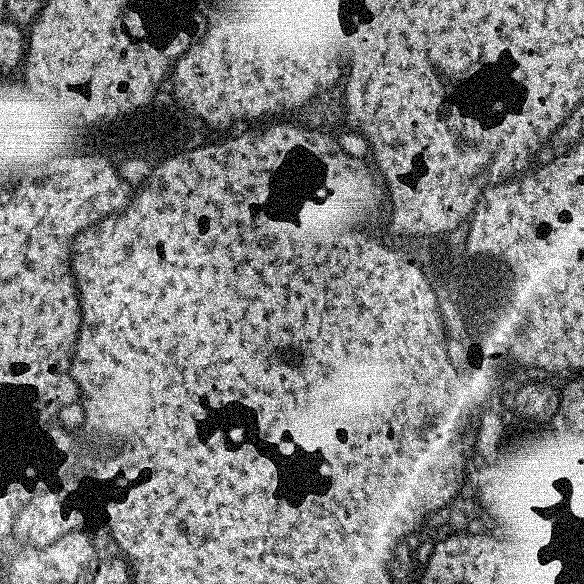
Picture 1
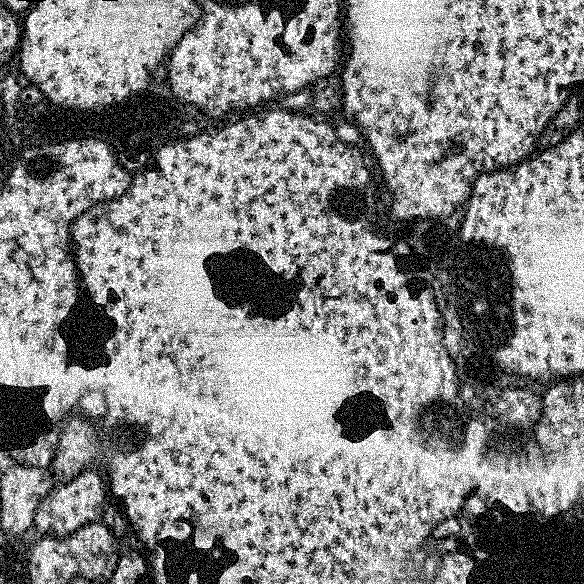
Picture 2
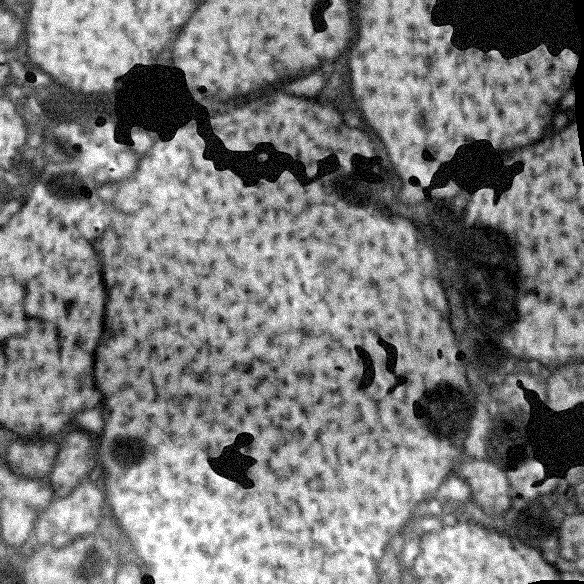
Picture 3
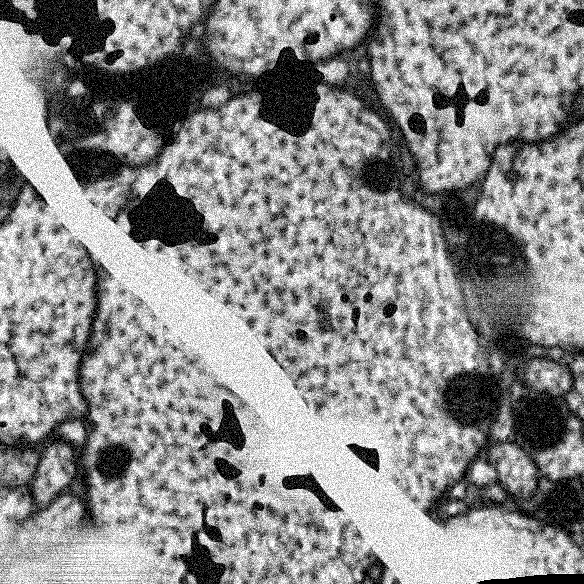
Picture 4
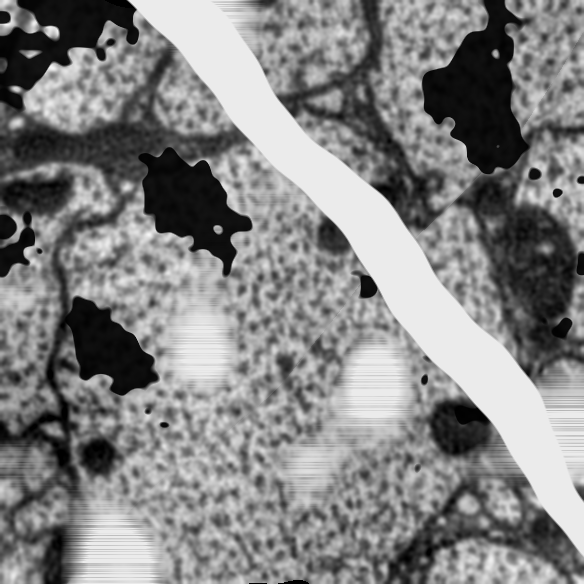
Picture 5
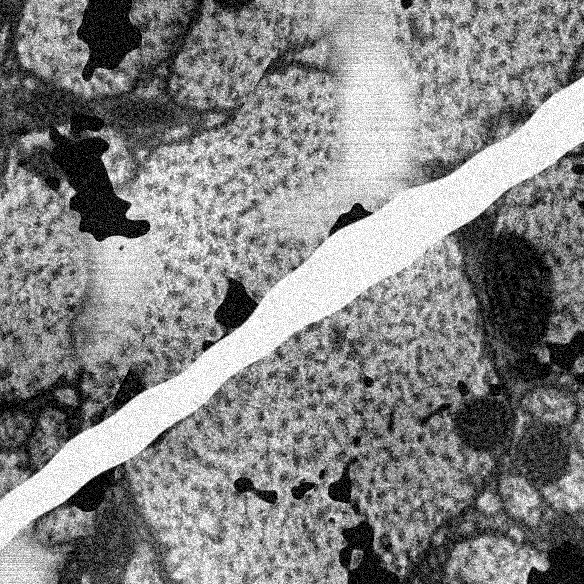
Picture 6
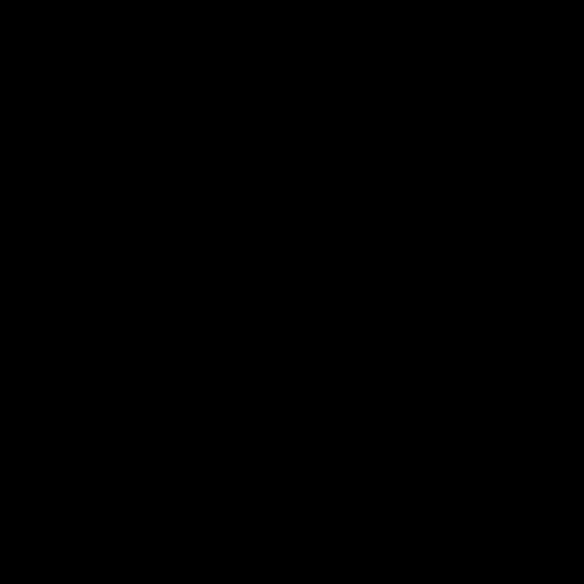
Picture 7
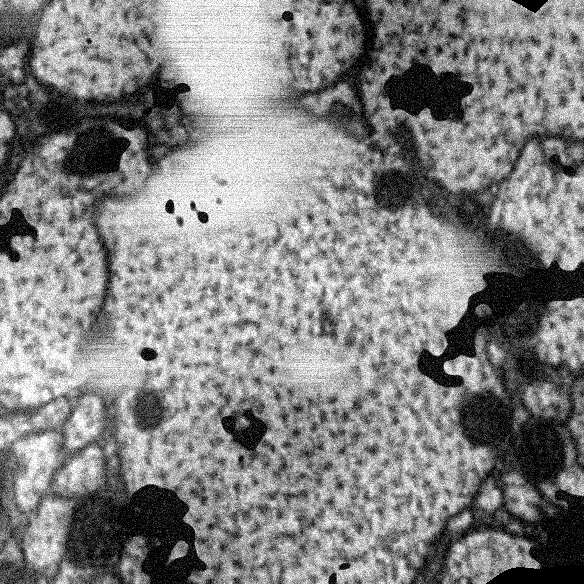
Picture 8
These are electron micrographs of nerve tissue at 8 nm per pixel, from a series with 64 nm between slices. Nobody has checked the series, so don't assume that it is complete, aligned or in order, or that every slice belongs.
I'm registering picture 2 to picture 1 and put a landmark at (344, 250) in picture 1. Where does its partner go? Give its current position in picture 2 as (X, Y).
(338, 240)

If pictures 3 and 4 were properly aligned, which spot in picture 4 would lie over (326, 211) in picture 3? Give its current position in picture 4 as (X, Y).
(349, 195)

